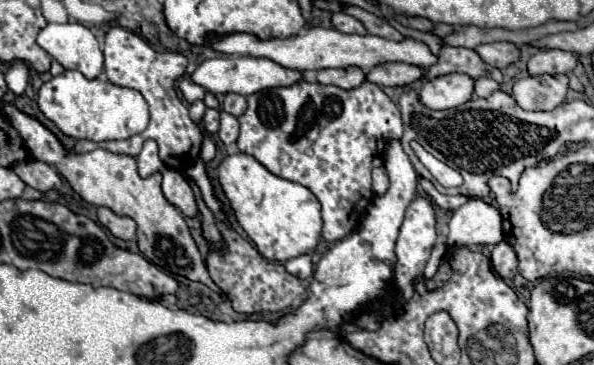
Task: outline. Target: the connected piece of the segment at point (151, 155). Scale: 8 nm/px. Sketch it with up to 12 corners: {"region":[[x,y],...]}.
{"region":[[157,142],[143,144],[139,162],[139,176],[147,178],[161,170],[163,162],[157,154]]}

